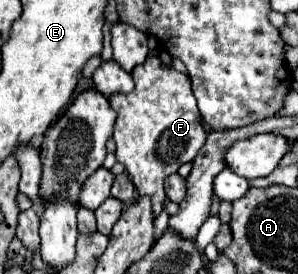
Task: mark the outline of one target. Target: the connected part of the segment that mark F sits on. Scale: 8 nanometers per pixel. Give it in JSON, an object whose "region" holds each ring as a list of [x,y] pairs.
{"region":[[[149,56],[131,72],[135,90],[109,98],[117,112],[113,140],[117,144],[117,162],[125,164],[137,192],[151,196],[153,212],[159,216],[165,200],[165,178],[175,174],[183,162],[191,162],[207,140],[207,130],[201,124],[191,80],[173,66],[163,64],[157,56]]]}

